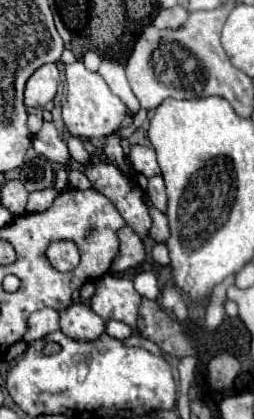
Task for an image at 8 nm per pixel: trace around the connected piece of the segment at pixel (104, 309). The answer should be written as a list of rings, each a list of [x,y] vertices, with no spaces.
[[[106,273],[96,281],[96,293],[90,299],[90,307],[102,319],[118,319],[136,327],[136,315],[140,305],[140,293],[134,289],[132,279],[112,277]]]

